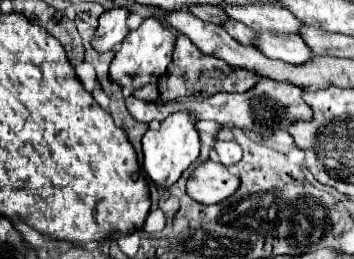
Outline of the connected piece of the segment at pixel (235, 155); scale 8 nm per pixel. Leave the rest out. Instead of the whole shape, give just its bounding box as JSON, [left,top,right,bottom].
[215,140,241,166]

